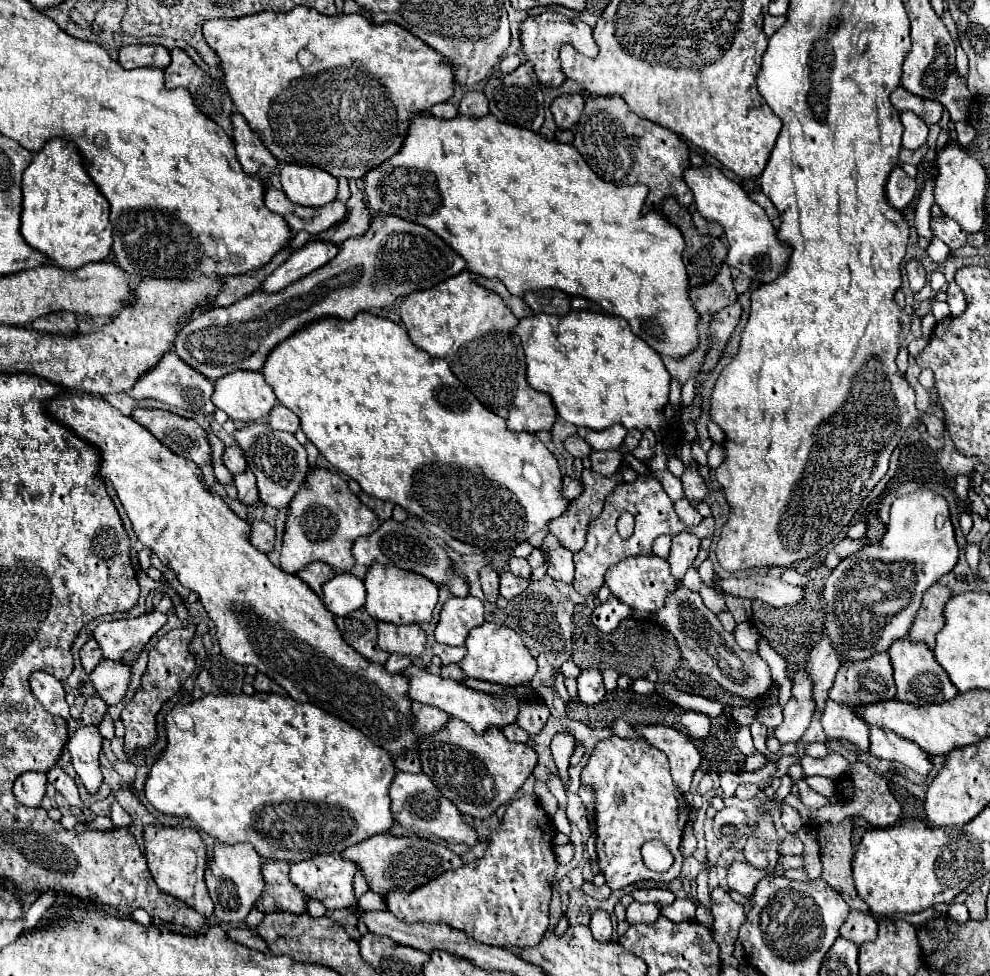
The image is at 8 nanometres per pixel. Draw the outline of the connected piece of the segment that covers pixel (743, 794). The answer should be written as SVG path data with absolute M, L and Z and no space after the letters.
M739 784L735 796L737 796L739 800L749 800L749 798L755 798L757 792L759 792L759 788L757 788L755 784Z

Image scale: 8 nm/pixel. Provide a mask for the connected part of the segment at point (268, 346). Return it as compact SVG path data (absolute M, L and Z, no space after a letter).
M377 214L367 234L345 240L335 260L303 276L303 280L297 280L295 284L287 286L285 292L271 294L271 292L257 290L241 298L239 302L231 304L229 308L217 308L191 318L189 324L185 324L179 336L175 338L175 352L185 364L201 372L211 382L235 370L261 370L267 354L277 344L281 344L283 340L287 340L289 336L293 336L297 330L305 328L311 322L317 322L321 318L351 320L355 318L355 314L363 310L391 306L397 298L405 298L415 290L431 288L447 280L447 276L455 276L463 270L465 270L465 260L453 248L447 248L447 244L443 244L443 240L439 240L439 236L435 236L429 228L423 228L421 224L411 224L409 220L403 220L399 216Z

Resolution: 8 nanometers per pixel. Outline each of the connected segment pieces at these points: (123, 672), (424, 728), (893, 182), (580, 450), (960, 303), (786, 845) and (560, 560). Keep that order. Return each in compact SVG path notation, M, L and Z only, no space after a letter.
M101 660L99 666L89 674L95 692L105 700L107 706L115 706L125 698L131 668L127 664Z
M411 702L411 712L413 712L413 732L419 736L423 734L435 734L439 728L443 728L449 720L447 714L443 714L439 708Z
M901 166L893 168L889 180L887 180L887 200L891 206L895 206L897 210L907 208L913 200L915 200L915 192L917 192L917 184L911 176L907 176L903 172Z
M571 436L565 440L565 448L575 456L575 458L585 458L593 452L593 448L581 438L581 436Z
M951 282L947 288L947 304L951 310L951 316L959 316L965 310L965 296L963 290L959 288L959 284Z
M787 835L781 845L784 855L802 856L802 842L797 835Z
M553 546L549 552L549 568L547 574L553 580L573 584L573 574L575 574L575 564L573 564L573 554L567 548Z

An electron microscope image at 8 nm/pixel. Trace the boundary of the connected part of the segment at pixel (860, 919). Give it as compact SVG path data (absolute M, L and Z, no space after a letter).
M851 910L849 918L841 926L841 938L853 942L853 944L863 944L863 942L873 942L877 938L877 922L871 914Z

